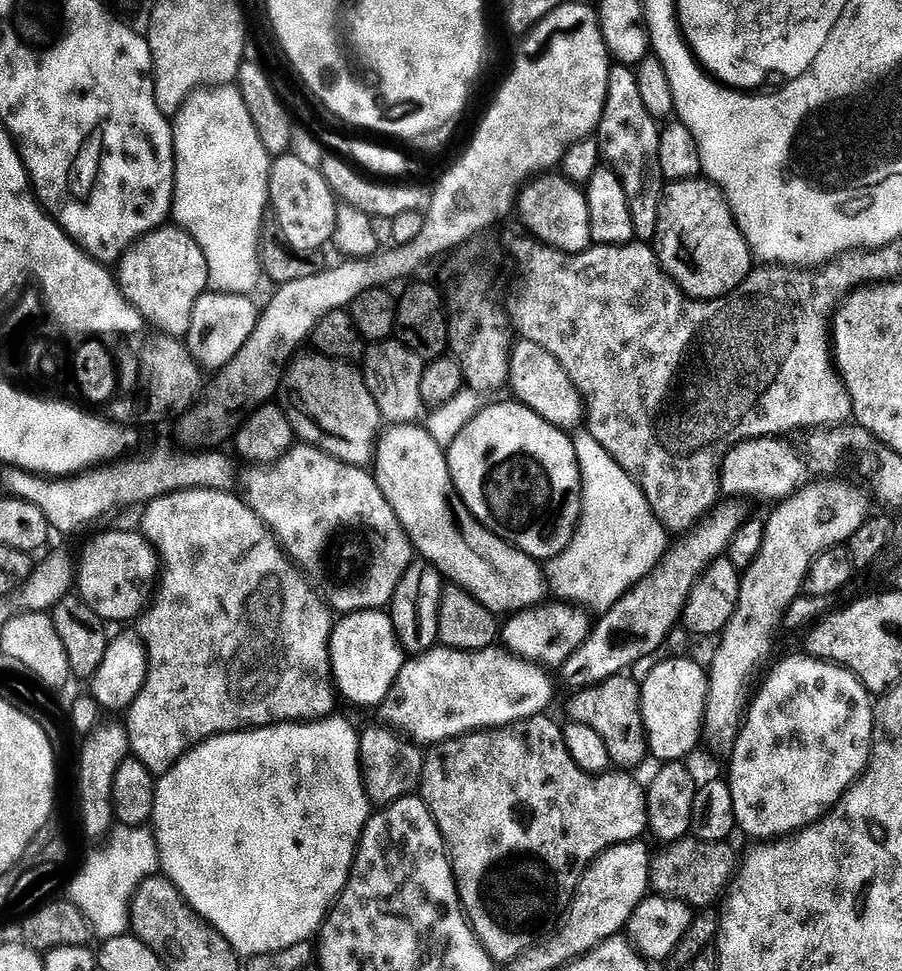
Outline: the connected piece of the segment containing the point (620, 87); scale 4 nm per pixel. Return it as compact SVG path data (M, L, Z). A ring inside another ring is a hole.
M628 66L609 67L606 106L600 119L600 126L596 129L594 136L599 143L603 163L618 174L626 190L636 240L648 242L656 235L656 220L660 216L662 177L658 146L662 128L658 121L647 112L642 102L636 75L637 73Z

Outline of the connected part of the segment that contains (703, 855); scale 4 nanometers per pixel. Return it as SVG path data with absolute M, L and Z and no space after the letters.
M685 838L661 847L661 852L657 856L655 853L650 860L648 870L649 889L655 895L674 897L692 908L710 905L716 898L718 900L723 895L738 867L738 855L736 856L735 850L730 845L731 843L728 842Z

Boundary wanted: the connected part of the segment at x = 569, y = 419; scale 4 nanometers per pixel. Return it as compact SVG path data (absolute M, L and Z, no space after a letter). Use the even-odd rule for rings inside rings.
M521 339L513 347L507 387L512 388L511 395L519 403L525 404L530 410L546 418L546 422L550 422L555 428L576 430L585 423L584 397L570 382L570 374L562 370L558 358L554 358L534 342Z

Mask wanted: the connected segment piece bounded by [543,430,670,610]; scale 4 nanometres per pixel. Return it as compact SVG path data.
M580 430L572 436L572 445L580 467L580 521L570 546L543 565L544 579L557 601L607 610L660 565L670 547L670 533L655 516L646 494L598 438Z

